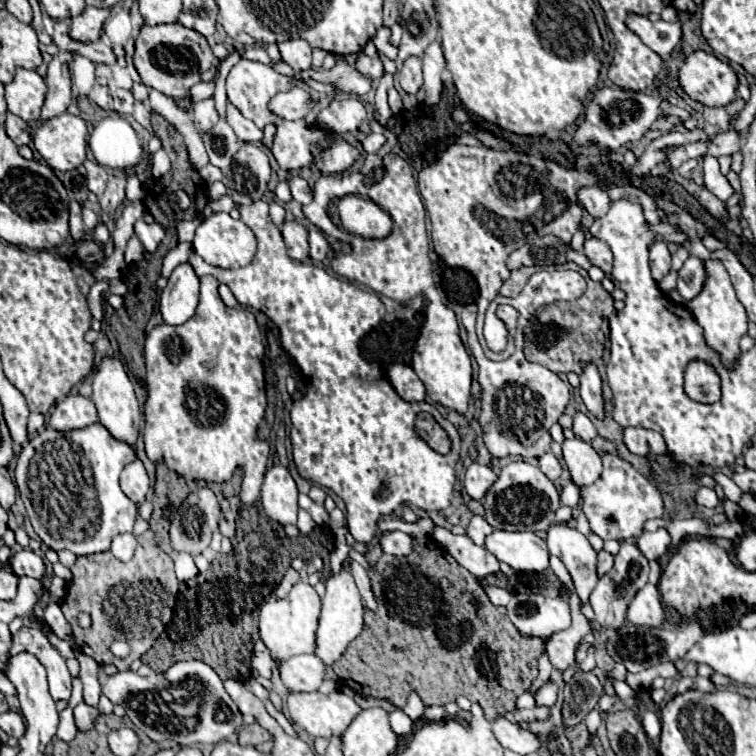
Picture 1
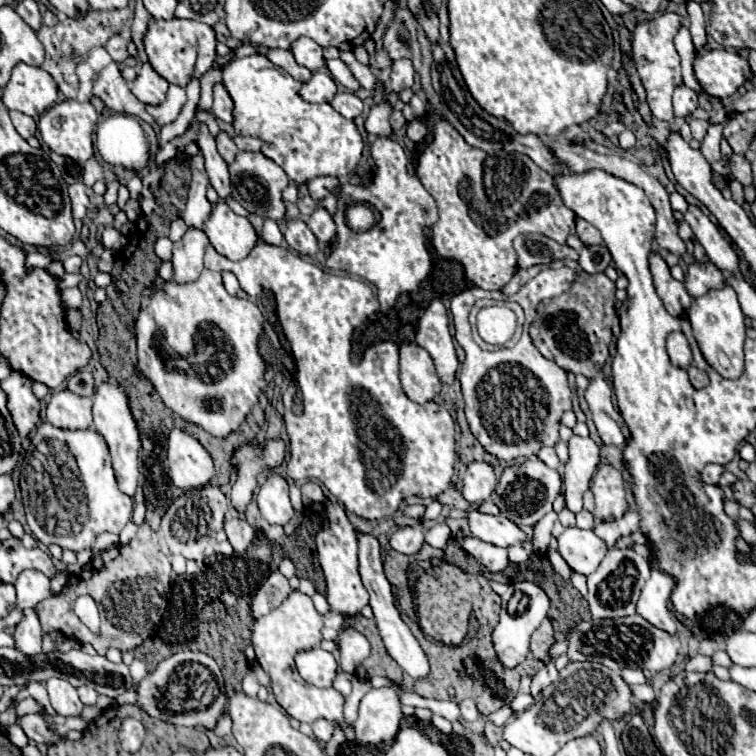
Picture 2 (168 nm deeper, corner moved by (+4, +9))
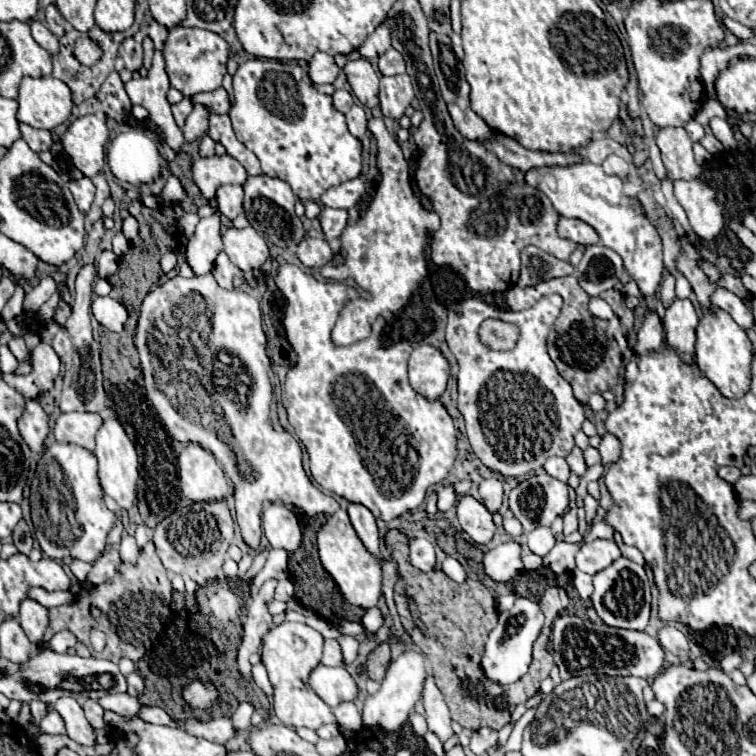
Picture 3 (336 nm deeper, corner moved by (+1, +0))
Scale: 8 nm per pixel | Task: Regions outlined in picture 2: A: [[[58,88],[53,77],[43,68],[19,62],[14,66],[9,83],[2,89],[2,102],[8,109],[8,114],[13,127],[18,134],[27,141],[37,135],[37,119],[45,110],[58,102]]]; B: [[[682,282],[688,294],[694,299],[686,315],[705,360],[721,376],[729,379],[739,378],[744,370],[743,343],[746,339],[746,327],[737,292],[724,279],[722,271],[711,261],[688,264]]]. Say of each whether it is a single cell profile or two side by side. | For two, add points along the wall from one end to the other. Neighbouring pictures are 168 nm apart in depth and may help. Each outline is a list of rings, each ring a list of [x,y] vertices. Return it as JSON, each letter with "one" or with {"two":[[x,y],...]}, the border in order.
{"A":{"two":[[8,110],[16,109],[22,111],[31,115],[36,120]]},"B":{"two":[[725,280],[720,287],[709,289],[705,293],[693,298]]}}

